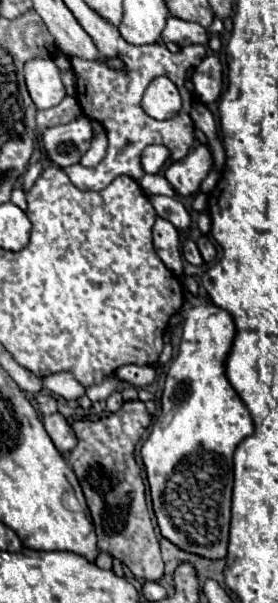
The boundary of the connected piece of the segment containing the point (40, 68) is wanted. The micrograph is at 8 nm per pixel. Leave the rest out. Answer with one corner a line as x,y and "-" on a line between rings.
34,59
26,63
28,93
38,109
56,107
66,97
66,87
52,59

